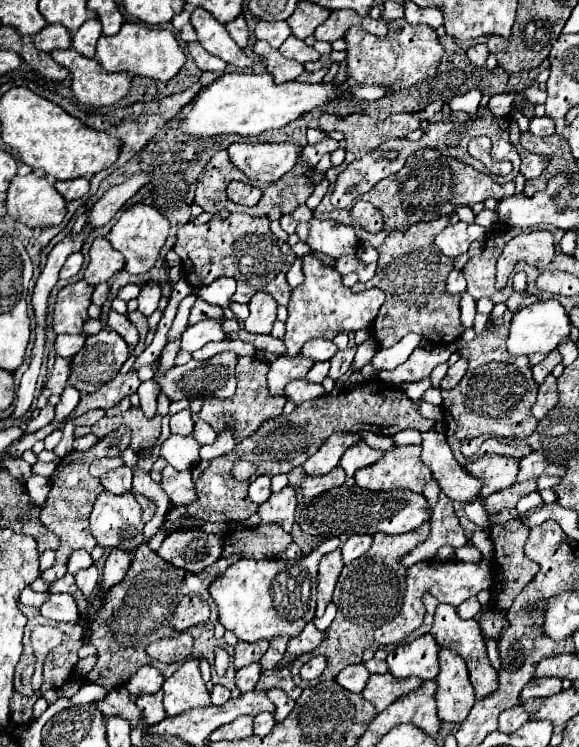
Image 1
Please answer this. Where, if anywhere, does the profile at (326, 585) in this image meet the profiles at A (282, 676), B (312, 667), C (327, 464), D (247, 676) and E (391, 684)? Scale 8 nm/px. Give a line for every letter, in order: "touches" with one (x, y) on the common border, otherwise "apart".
A: apart
B: apart
C: apart
D: apart
E: apart

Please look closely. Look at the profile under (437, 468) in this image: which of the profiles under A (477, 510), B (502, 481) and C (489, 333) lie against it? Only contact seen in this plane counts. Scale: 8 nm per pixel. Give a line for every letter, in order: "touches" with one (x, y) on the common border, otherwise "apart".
A: touches (472, 501)
B: touches (476, 478)
C: touches (448, 443)

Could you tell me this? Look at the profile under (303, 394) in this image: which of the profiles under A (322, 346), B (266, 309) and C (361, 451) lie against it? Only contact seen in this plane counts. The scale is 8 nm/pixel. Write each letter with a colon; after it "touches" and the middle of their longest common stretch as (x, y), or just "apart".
A: apart
B: apart
C: apart

